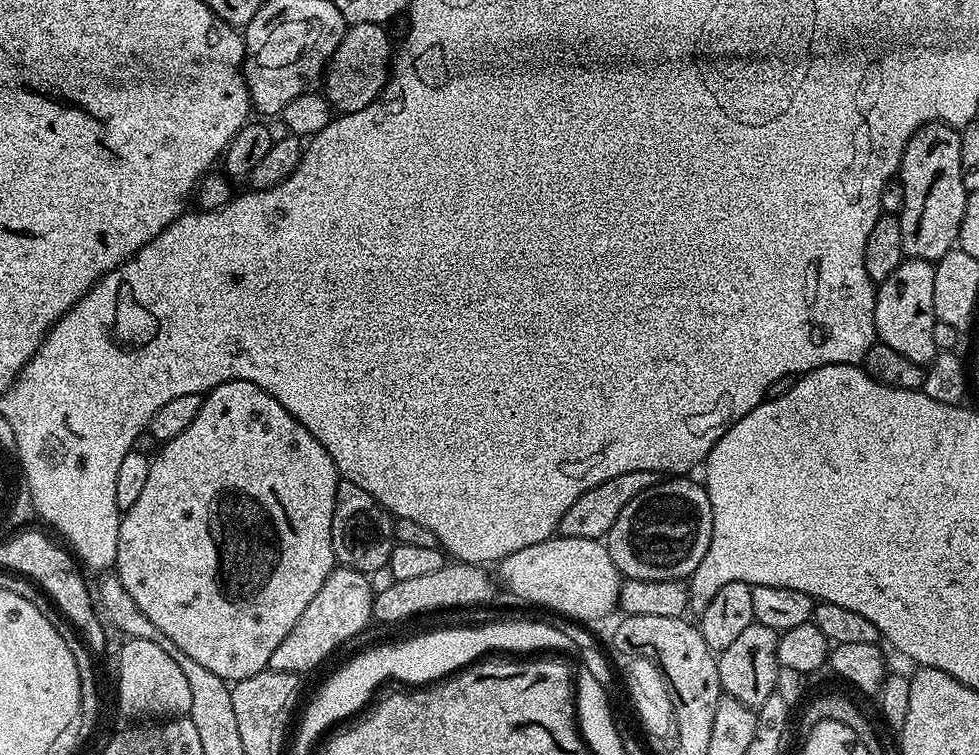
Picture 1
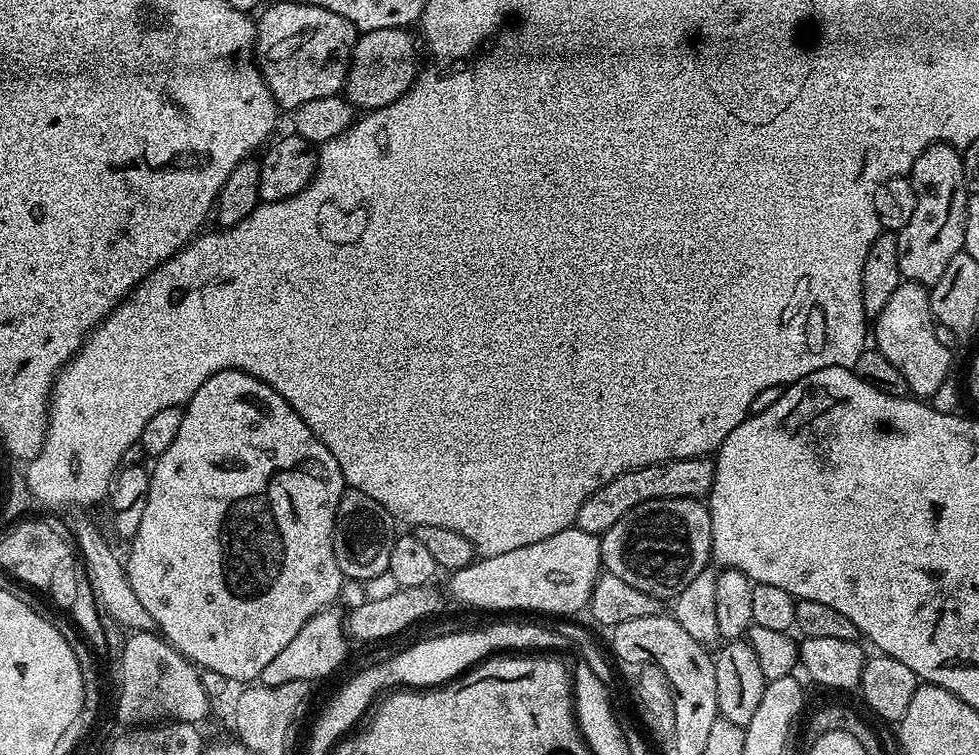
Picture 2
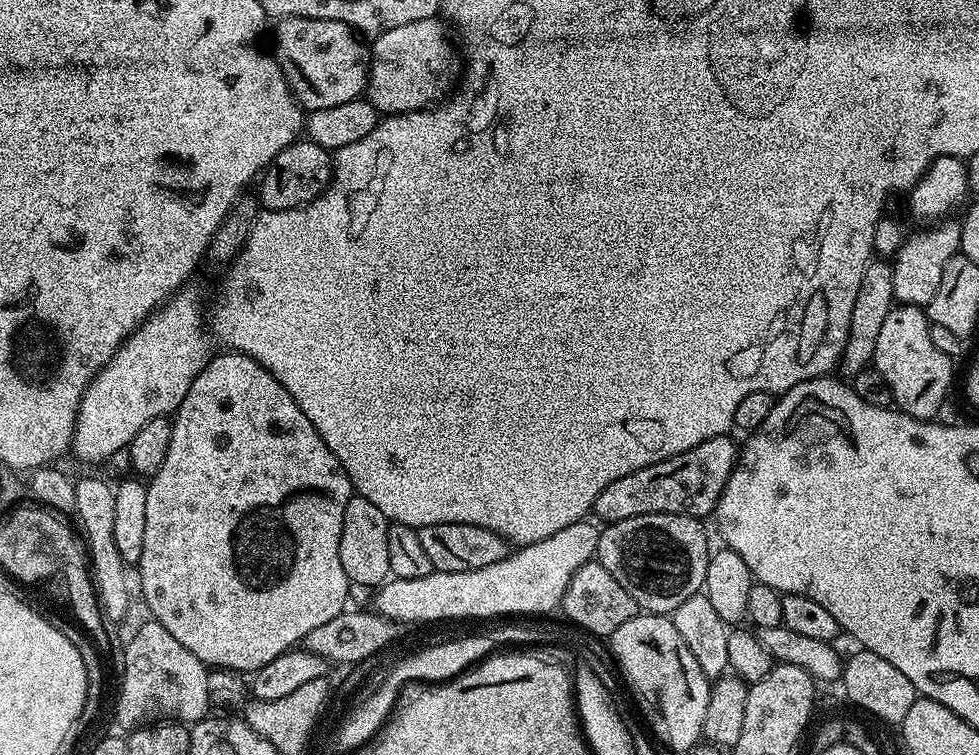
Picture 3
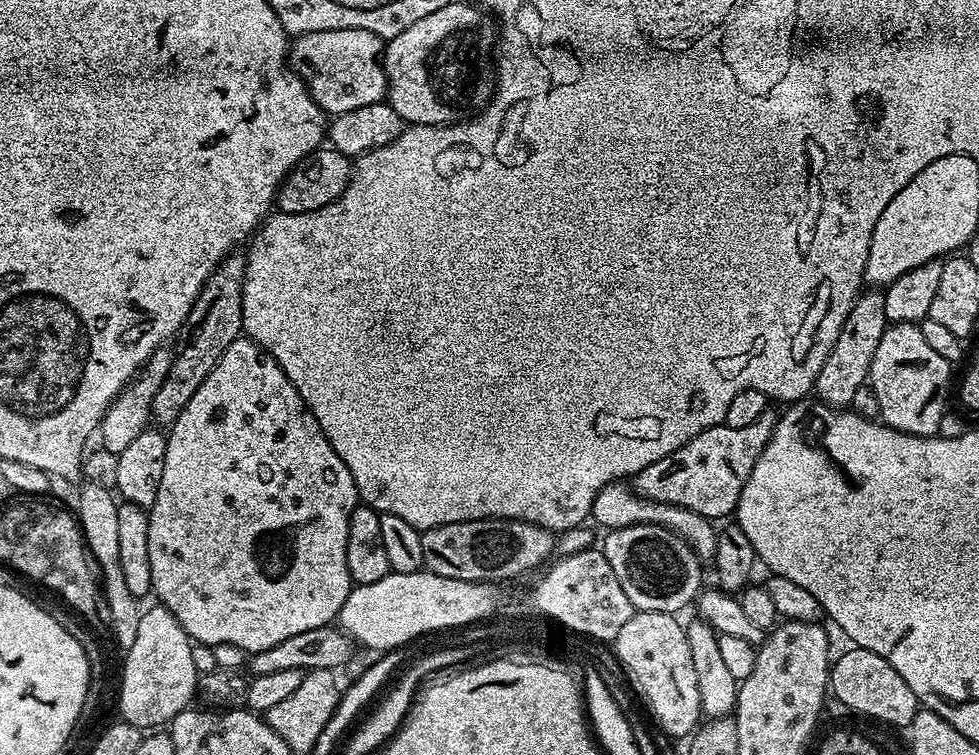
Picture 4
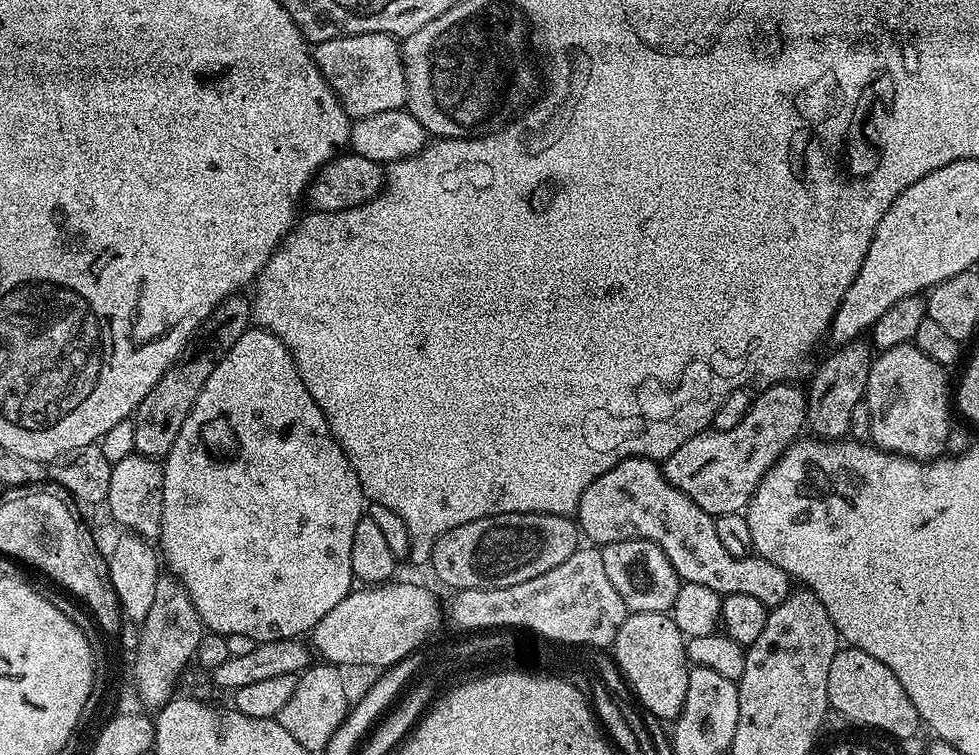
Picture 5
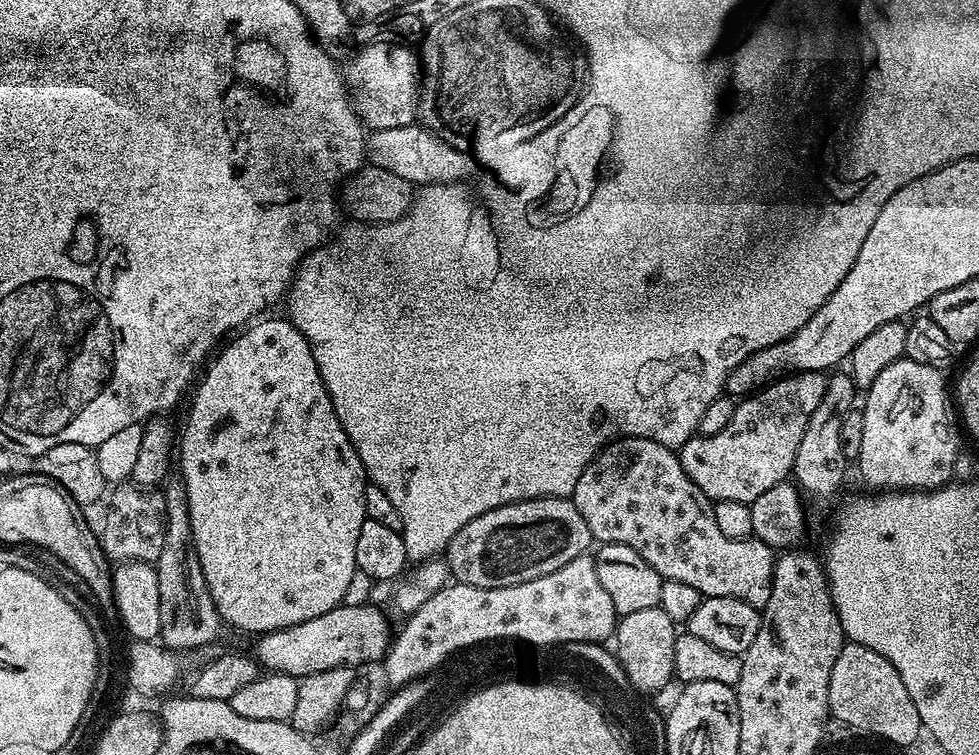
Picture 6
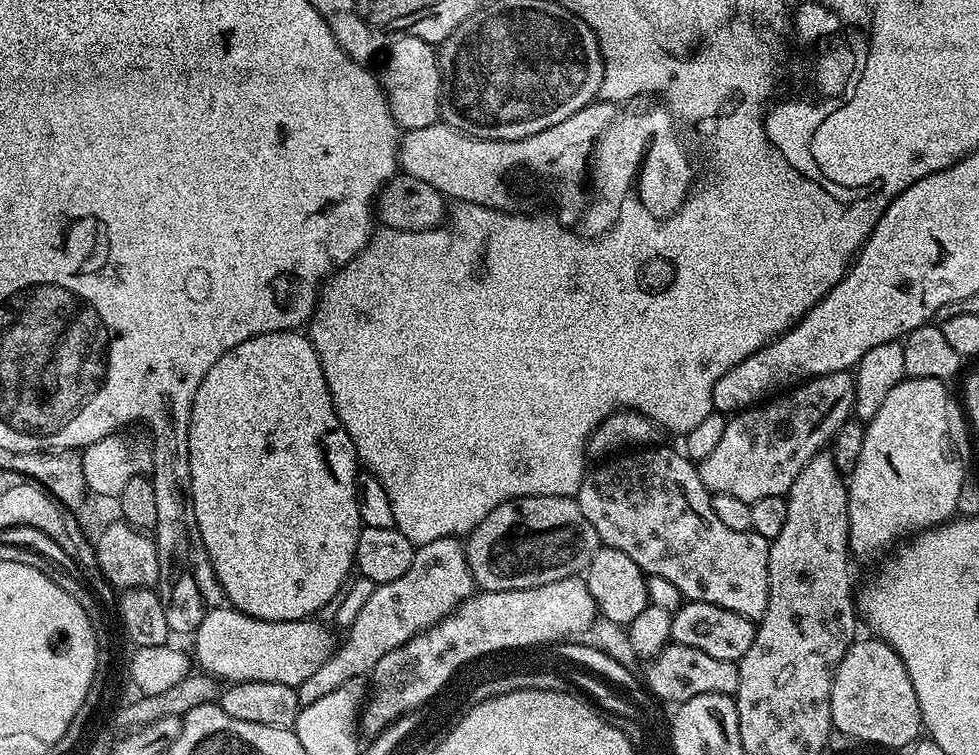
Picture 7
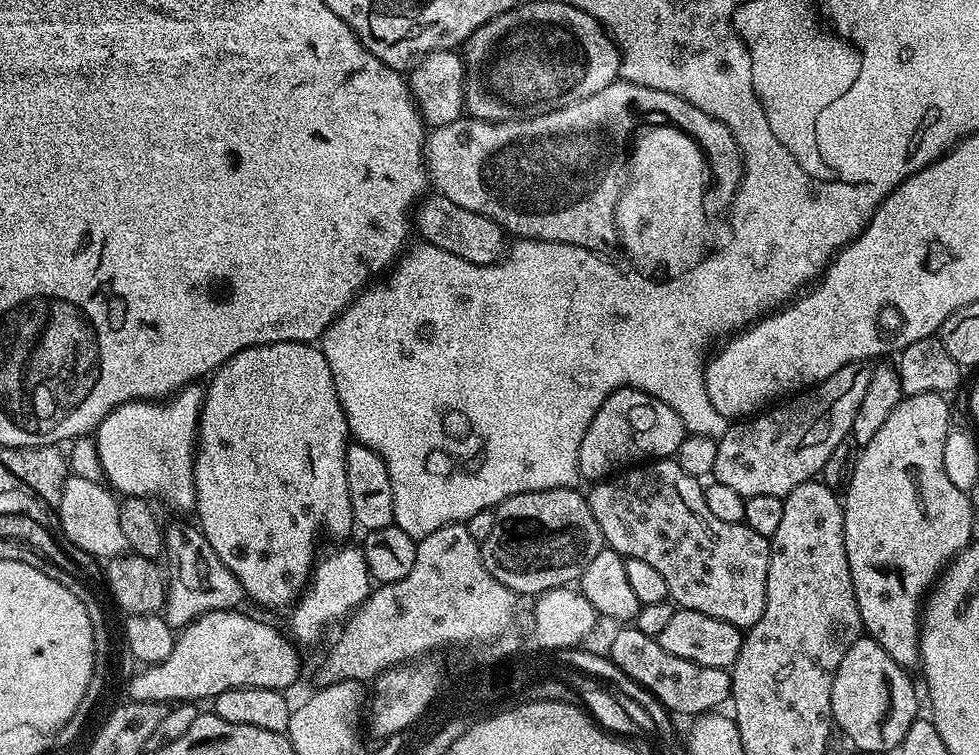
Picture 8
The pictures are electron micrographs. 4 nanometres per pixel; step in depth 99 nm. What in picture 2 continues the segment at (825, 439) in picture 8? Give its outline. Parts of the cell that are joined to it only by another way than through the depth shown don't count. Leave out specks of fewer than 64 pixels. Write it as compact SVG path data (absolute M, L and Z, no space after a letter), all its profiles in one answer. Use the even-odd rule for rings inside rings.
M708 458L667 460L665 464L655 464L623 472L618 474L618 478L614 478L614 482L606 482L606 486L602 486L597 492L590 494L586 502L582 502L576 515L575 527L586 530L586 534L601 537L606 530L610 530L610 526L614 526L614 522L621 520L639 504L645 504L651 500L669 500L675 496L691 500L707 497L712 489L715 473L715 463Z

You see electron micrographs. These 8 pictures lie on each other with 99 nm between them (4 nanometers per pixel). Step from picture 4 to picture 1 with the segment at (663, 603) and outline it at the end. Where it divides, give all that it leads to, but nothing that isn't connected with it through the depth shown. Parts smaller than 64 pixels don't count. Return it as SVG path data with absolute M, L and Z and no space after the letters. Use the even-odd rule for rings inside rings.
M664 478L652 484L638 498L630 498L626 506L622 506L622 514L608 531L606 547L614 566L621 577L630 580L682 580L687 581L694 574L698 562L706 554L712 537L712 507L708 492L703 483L692 480L676 480L680 478Z

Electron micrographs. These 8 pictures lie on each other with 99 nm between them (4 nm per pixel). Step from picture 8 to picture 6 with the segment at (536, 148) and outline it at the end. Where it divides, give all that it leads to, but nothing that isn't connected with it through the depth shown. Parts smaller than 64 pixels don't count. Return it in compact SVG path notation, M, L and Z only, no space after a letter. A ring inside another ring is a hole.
M420 122L390 129L375 129L367 137L366 154L371 163L386 170L394 170L394 174L406 178L414 186L423 186L429 182L463 181L464 175L472 168L471 158L473 159L465 149L455 148Z

